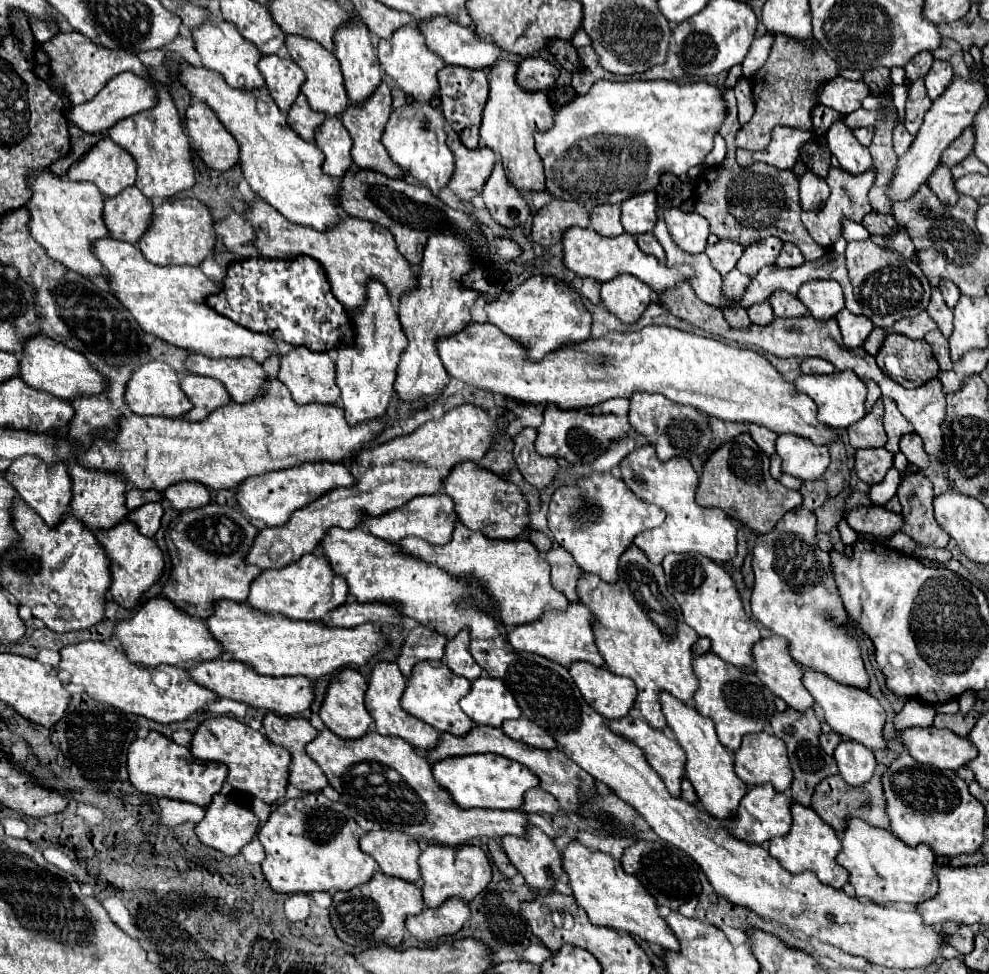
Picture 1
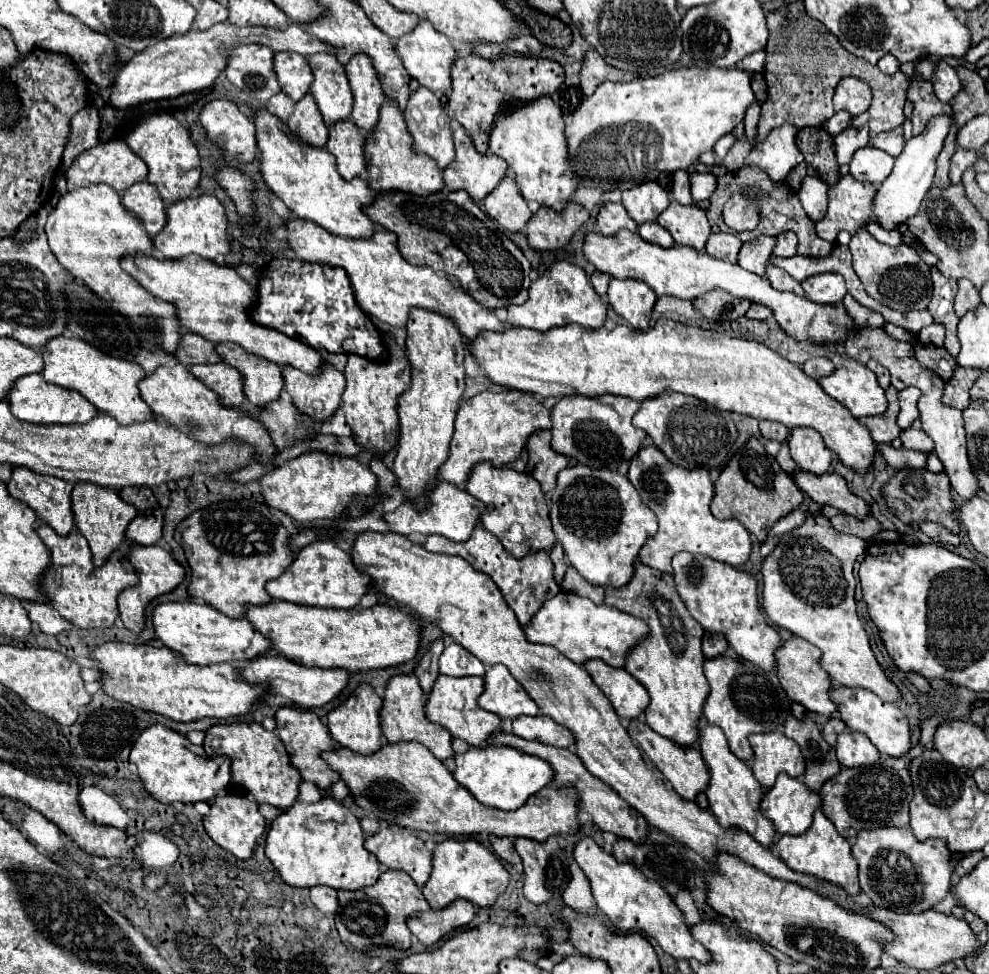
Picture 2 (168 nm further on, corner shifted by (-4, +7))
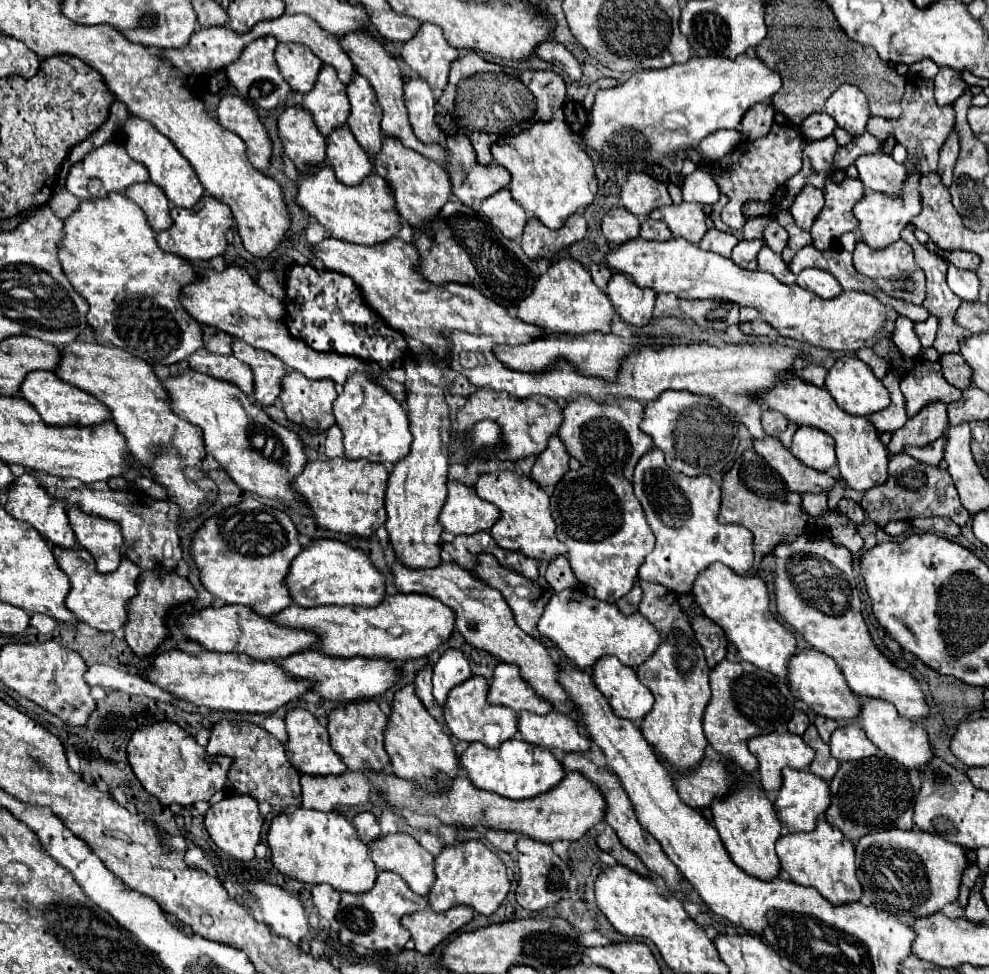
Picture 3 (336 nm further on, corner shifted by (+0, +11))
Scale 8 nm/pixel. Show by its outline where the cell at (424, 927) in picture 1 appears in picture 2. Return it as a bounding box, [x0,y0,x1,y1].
[408,899,474,947]

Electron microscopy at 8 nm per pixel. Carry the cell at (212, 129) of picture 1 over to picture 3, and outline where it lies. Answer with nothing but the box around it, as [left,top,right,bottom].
[218,95,272,171]

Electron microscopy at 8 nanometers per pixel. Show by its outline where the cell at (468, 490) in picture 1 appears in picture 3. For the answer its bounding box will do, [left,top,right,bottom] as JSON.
[476,469,568,563]

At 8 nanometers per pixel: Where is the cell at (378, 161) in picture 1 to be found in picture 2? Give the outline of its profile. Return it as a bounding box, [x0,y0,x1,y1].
[364,99,442,195]

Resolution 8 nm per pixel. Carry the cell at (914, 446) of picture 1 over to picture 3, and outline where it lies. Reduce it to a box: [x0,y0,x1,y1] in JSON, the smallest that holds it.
[886,403,946,455]

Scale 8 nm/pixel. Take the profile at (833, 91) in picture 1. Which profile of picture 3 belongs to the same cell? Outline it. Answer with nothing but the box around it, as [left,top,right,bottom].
[824,85,870,137]

